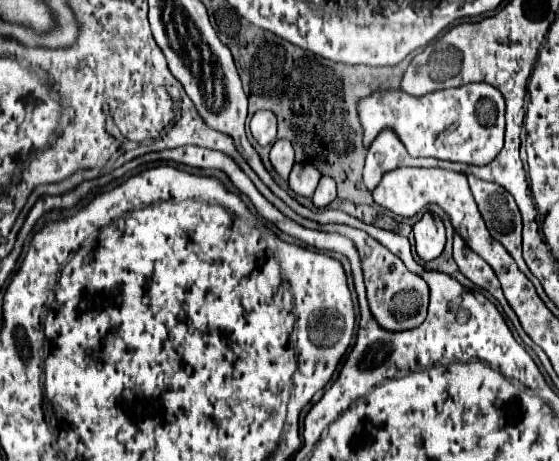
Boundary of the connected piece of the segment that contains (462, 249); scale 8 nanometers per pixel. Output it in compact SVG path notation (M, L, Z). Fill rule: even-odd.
M458 233L454 235L454 261L458 263L460 271L462 271L474 285L486 289L492 297L496 297L496 299L504 305L504 311L510 313L510 307L508 307L508 303L506 303L506 299L504 299L504 295L502 295L500 283L498 283L498 279L496 279L492 267L490 267L480 255L476 255L476 253L464 243L464 239L462 239Z

